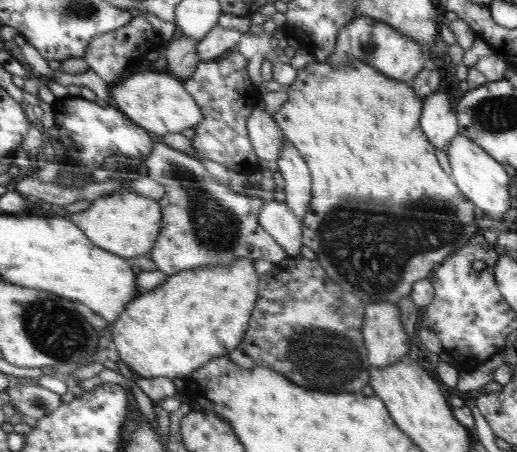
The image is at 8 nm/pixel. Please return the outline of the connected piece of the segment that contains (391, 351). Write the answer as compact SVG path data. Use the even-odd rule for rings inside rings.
M393 303L367 305L362 334L370 351L371 367L391 366L410 353L411 338L402 323L402 310Z

